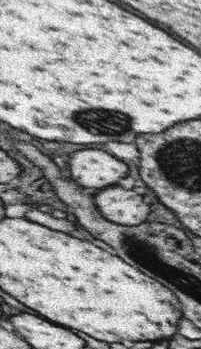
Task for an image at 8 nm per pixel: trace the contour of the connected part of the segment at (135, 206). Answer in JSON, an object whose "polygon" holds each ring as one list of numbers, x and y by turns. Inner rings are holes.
{"polygon":[[118,184,108,190,98,190,93,202,102,216,121,225,134,226,149,219,150,204,140,194]]}

